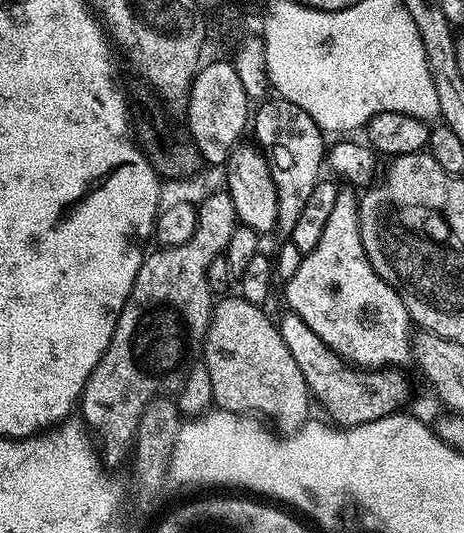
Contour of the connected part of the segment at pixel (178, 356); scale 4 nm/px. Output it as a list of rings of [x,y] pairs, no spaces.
[[[224,190],[212,192],[204,201],[199,201],[196,217],[198,226],[190,242],[182,242],[182,246],[173,248],[160,248],[156,252],[149,251],[145,255],[138,270],[138,278],[110,338],[110,346],[102,354],[98,366],[94,366],[84,387],[84,395],[80,397],[78,408],[84,411],[83,423],[87,431],[94,435],[105,465],[123,462],[124,455],[127,452],[129,455],[133,447],[140,419],[148,405],[157,398],[168,398],[179,393],[190,370],[201,359],[214,307],[214,293],[208,284],[208,271],[211,263],[223,256],[230,242],[230,234],[234,234],[238,227],[238,221],[234,202]]]

